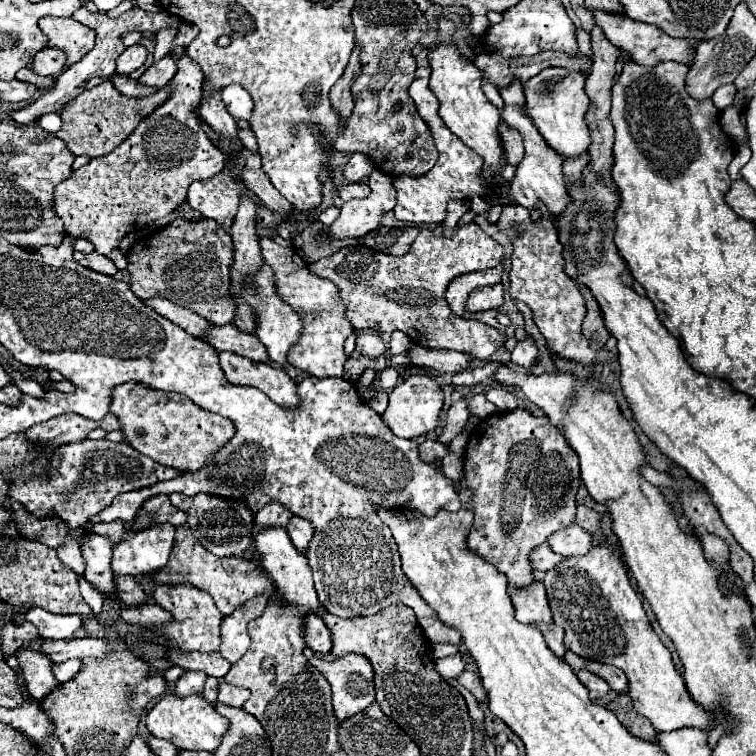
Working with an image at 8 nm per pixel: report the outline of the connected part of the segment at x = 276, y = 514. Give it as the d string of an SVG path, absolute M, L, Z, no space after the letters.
M269 502L269 504L265 504L257 514L255 514L255 530L253 530L253 534L257 532L257 530L261 530L261 528L265 528L265 526L287 526L287 522L291 520L291 512L285 508L285 506L281 506L279 502Z

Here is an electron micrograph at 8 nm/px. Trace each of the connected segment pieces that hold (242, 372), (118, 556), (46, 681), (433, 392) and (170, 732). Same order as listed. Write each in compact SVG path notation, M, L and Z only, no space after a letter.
M219 352L219 362L225 378L231 384L255 386L265 392L275 404L281 404L285 408L299 404L295 382L283 370L233 352Z
M161 524L141 530L133 538L119 542L113 548L113 572L137 576L163 568L173 548L173 536L175 528L171 524Z
M19 648L17 652L19 666L25 674L29 692L33 698L41 700L45 698L55 686L59 686L55 674L53 674L53 660L41 652L41 650L31 650L31 648Z
M413 374L403 384L397 384L389 392L389 406L385 410L385 422L399 438L415 438L433 432L439 426L439 414L443 410L443 390L429 376Z
M165 694L147 714L147 728L153 736L165 738L173 742L181 750L207 750L215 752L223 734L229 730L229 720L225 720L213 704L209 704L201 694L193 696L177 696L177 694Z

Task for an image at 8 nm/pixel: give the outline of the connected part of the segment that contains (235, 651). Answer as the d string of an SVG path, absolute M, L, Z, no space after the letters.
M257 596L249 600L241 610L223 618L221 624L221 655L230 663L235 663L247 652L249 648L249 634L247 624L257 618L267 604L267 596Z

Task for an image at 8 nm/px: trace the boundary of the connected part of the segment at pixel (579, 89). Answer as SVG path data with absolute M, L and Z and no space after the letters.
M547 68L523 84L525 114L529 114L543 140L563 158L577 158L589 150L591 130L585 122L589 96L585 94L585 74L567 68Z

